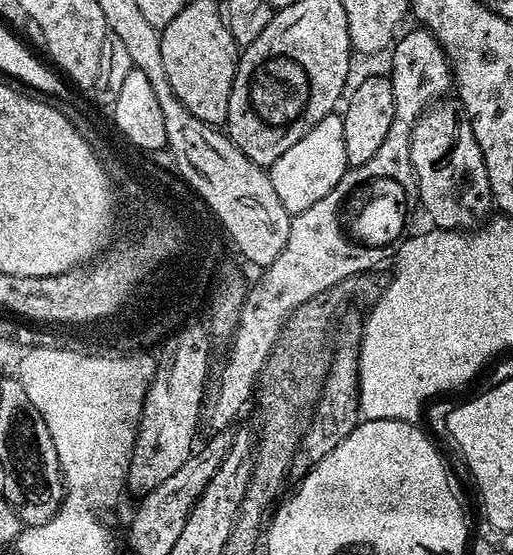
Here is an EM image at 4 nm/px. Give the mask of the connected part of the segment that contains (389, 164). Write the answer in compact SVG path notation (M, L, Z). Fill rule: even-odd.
M418 30L411 31L408 35L400 34L390 52L392 55L389 78L393 85L393 125L389 125L389 133L385 136L385 141L381 141L381 149L377 149L377 153L373 153L373 157L369 157L365 165L347 170L341 177L341 181L337 181L337 185L333 185L333 189L329 189L329 193L325 193L325 197L317 201L317 205L309 205L309 209L291 217L289 241L285 241L285 249L281 249L279 256L268 267L262 268L263 279L250 284L239 314L238 325L235 327L235 334L229 340L231 348L227 351L227 360L219 371L219 384L215 387L215 396L212 399L210 396L205 407L205 423L211 426L212 432L227 431L231 419L235 418L239 410L250 401L251 395L253 399L259 374L263 372L265 361L286 319L305 301L317 297L317 293L328 291L329 288L336 287L346 279L362 276L364 274L362 271L377 266L386 257L387 246L402 237L403 230L407 227L407 218L419 203L419 186L411 164L411 130L420 115L432 106L433 101L442 100L446 96L443 94L447 90L450 92L453 87L451 62L443 52L443 47L430 31ZM347 227L384 227L387 232L377 232L375 239L351 239Z

